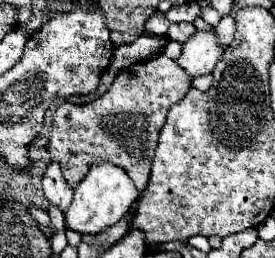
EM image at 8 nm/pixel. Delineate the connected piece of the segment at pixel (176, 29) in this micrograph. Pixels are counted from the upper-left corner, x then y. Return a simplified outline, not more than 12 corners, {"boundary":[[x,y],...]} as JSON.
{"boundary":[[171,23],[167,37],[183,43],[195,33],[191,23]]}

